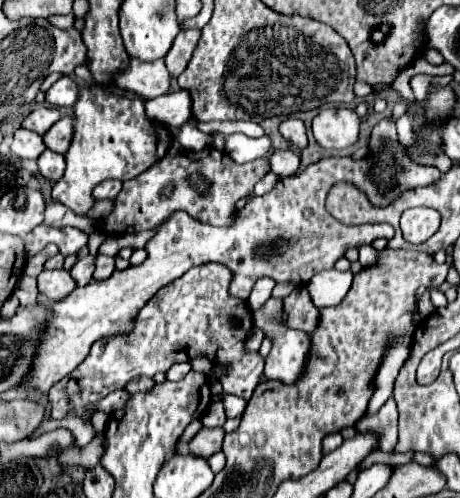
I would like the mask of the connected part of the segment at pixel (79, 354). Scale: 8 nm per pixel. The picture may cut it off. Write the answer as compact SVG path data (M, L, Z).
M398 142L393 144L393 152L401 162L397 176L399 186L384 195L379 193L369 170L365 170L365 160L361 162L345 156L319 160L301 174L281 178L271 192L265 196L253 196L241 210L235 210L235 220L231 226L219 228L199 222L185 212L175 212L171 220L165 222L161 230L145 244L145 262L125 270L115 270L107 280L93 280L89 286L77 288L73 296L61 302L45 302L51 316L39 326L39 344L29 374L23 378L21 386L47 394L53 384L71 374L77 364L85 360L95 340L129 332L141 306L145 306L161 286L173 280L173 274L163 274L163 268L179 268L179 258L215 258L215 262L225 264L233 272L229 292L235 298L249 298L253 284L259 278L271 278L277 284L291 282L299 288L301 282L307 284L317 272L331 270L349 248L361 248L377 238L391 240L393 232L389 224L341 224L325 210L325 198L337 182L348 182L365 193L373 205L388 205L403 191L428 186L437 180L437 176L441 176L437 168L409 160L403 154L403 148Z

